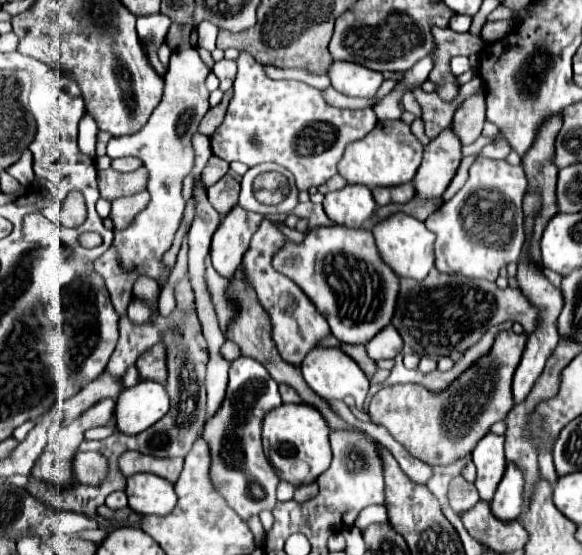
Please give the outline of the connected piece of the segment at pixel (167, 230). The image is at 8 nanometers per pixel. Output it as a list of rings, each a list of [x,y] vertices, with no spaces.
[[[196,48],[188,50],[174,50],[170,56],[168,72],[164,76],[164,96],[160,106],[152,112],[148,124],[134,136],[120,136],[110,138],[108,142],[108,156],[136,156],[144,162],[150,172],[148,192],[152,196],[148,208],[144,208],[134,222],[126,230],[114,232],[112,248],[98,258],[96,272],[106,280],[106,288],[112,296],[112,304],[120,316],[126,314],[126,308],[132,300],[132,284],[138,276],[150,276],[158,280],[162,286],[168,282],[170,270],[162,266],[162,254],[172,246],[174,234],[180,228],[184,216],[184,200],[182,200],[182,180],[190,174],[194,166],[194,150],[192,150],[192,134],[198,132],[198,124],[208,112],[208,90],[206,90],[206,76],[208,68],[198,56]]]

